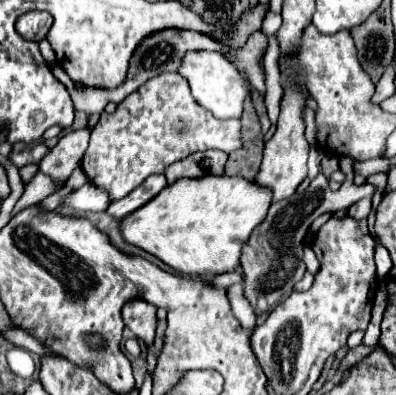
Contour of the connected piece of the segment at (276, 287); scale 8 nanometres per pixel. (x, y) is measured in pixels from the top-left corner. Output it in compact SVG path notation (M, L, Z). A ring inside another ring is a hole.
M342 156L339 158L340 170L346 176L346 179L336 190L332 192L328 186L328 178L318 172L318 176L310 182L308 190L304 194L294 194L286 200L274 202L268 208L266 218L254 228L252 236L248 238L248 242L244 244L242 250L242 274L244 274L244 296L250 302L250 306L254 308L254 312L258 312L258 300L264 298L266 306L272 308L276 302L280 302L282 298L286 298L292 292L292 286L304 276L306 266L302 262L302 240L310 230L310 224L326 212L336 212L342 208L350 208L354 202L362 200L362 198L372 198L376 192L376 186L366 182L362 186L356 186L352 182L354 172L351 170L354 160L350 156ZM345 168L348 168L345 170ZM272 242L278 242L278 248L274 248Z

